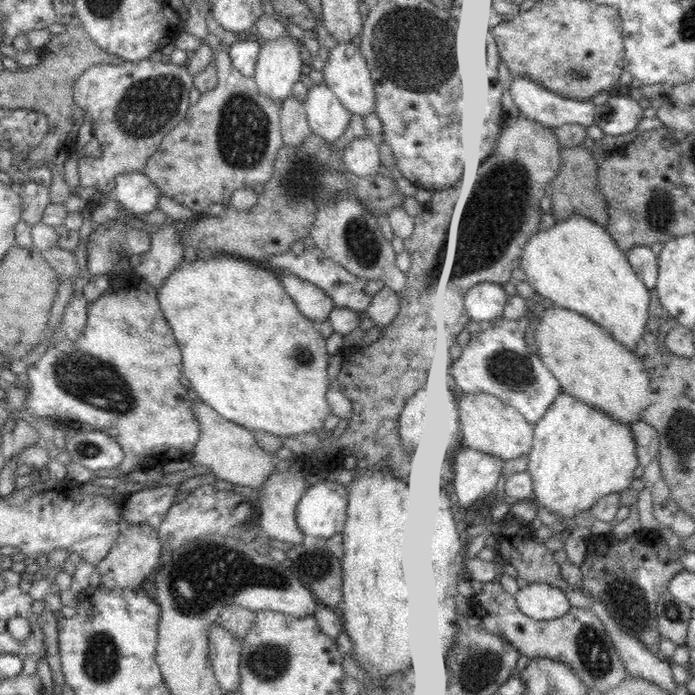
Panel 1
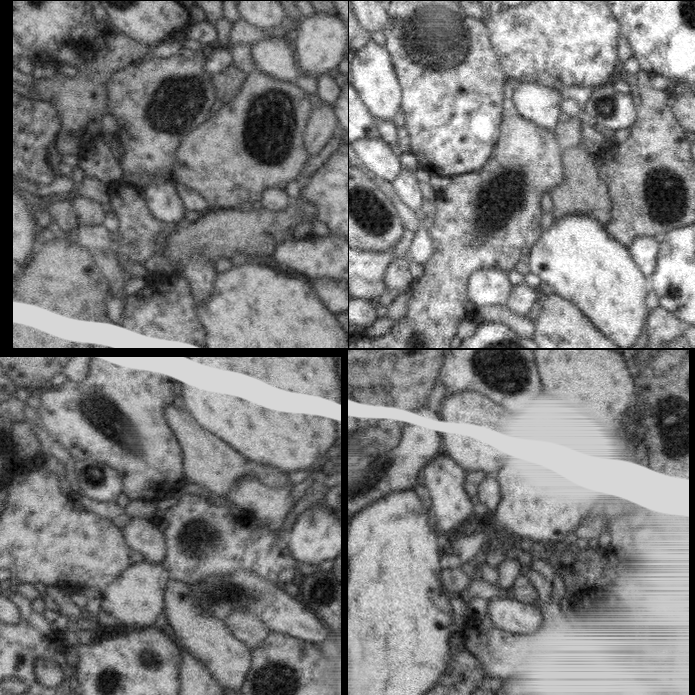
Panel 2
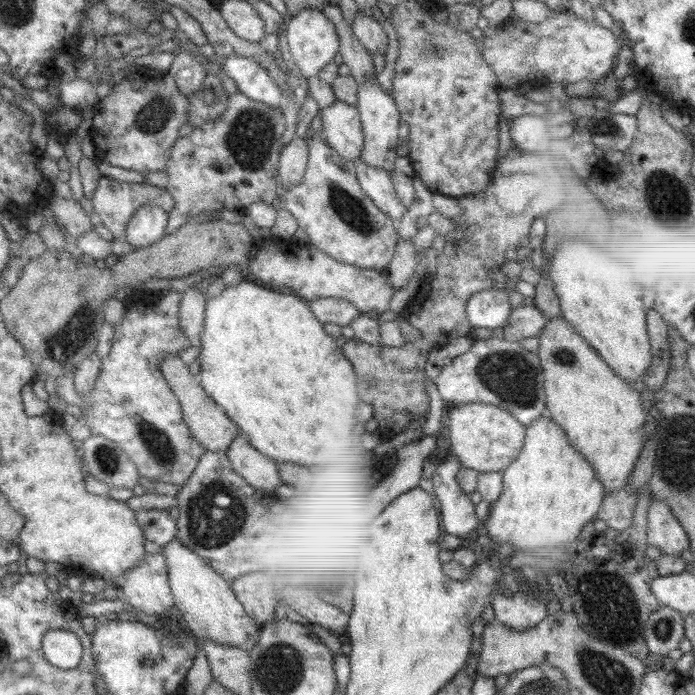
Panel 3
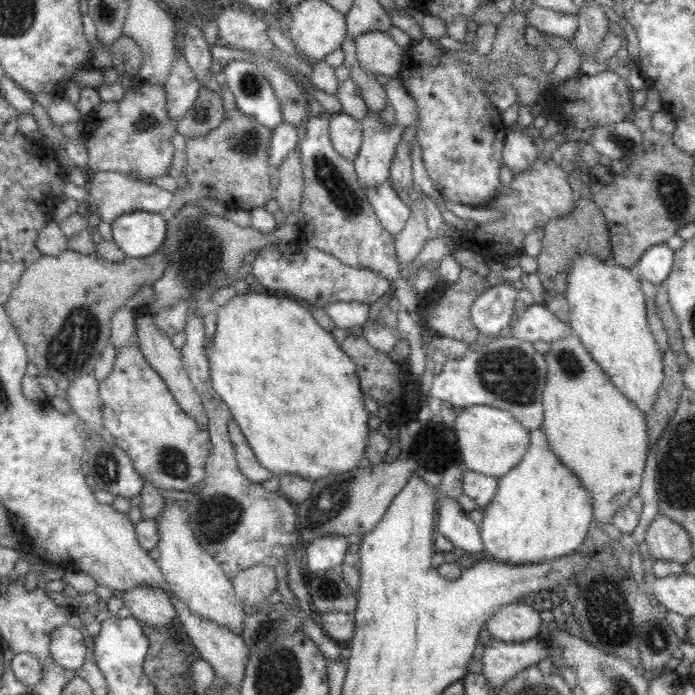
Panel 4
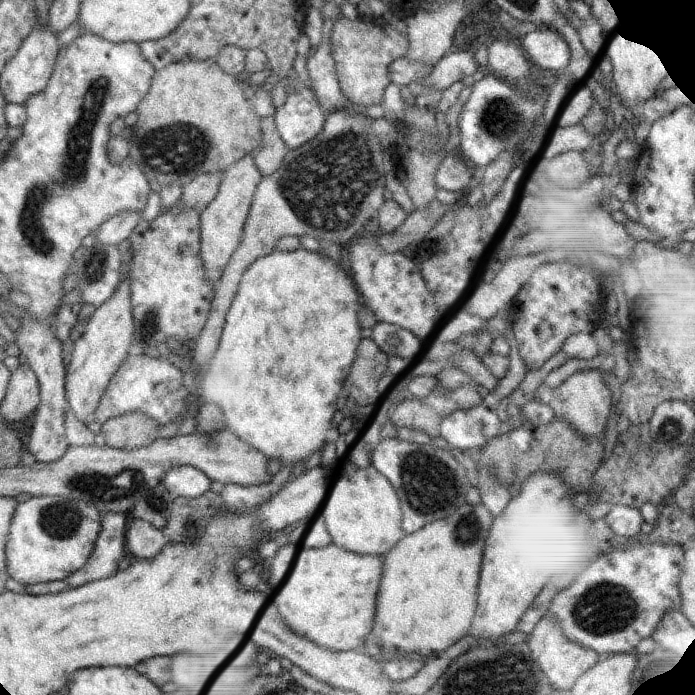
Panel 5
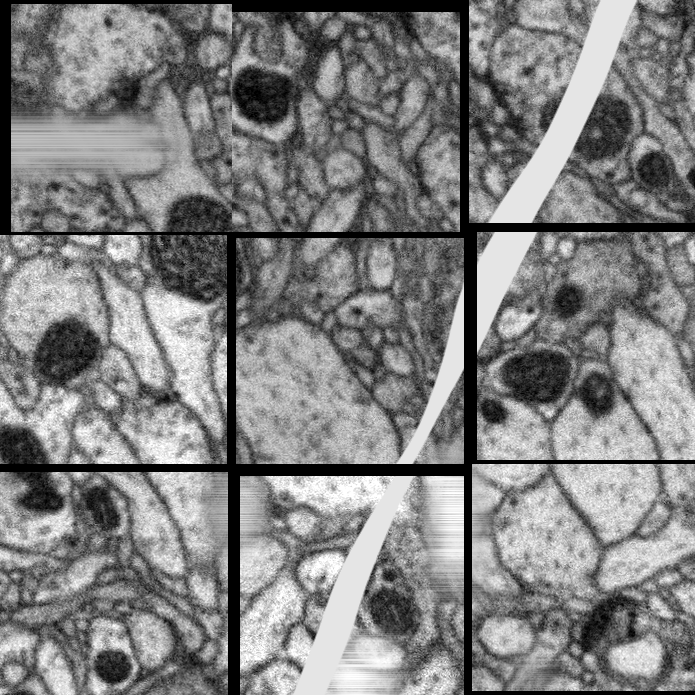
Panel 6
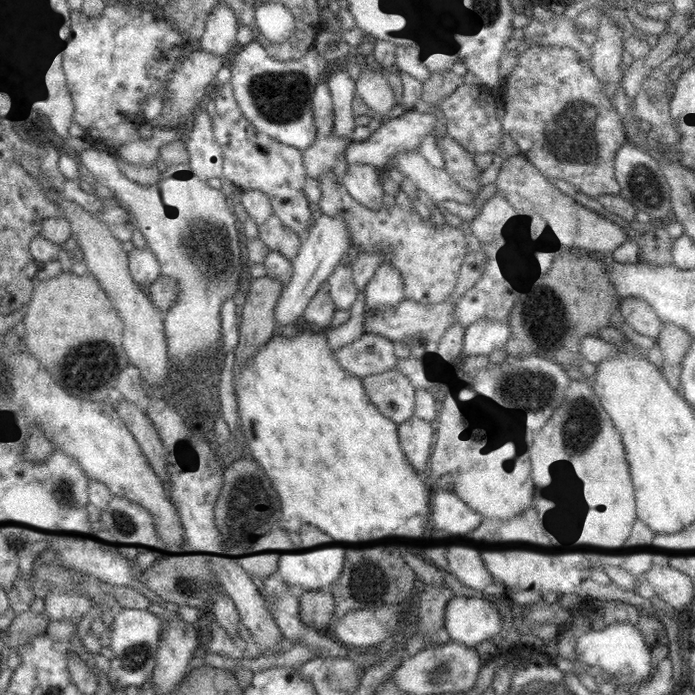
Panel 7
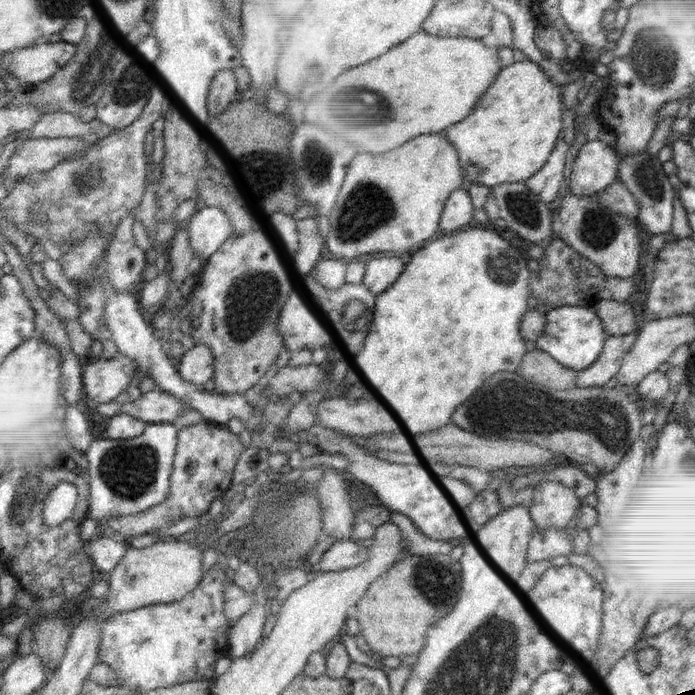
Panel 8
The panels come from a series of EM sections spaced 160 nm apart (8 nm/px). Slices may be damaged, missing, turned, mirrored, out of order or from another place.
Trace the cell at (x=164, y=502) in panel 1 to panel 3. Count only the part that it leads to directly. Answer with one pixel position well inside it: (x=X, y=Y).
(x=157, y=526)

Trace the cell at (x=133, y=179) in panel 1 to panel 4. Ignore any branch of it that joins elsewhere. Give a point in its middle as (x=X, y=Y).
(x=137, y=235)

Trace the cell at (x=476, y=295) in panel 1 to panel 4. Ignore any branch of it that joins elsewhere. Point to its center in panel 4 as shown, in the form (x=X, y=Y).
(x=493, y=311)

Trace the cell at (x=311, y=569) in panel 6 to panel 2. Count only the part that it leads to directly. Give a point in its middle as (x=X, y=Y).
(x=317, y=536)

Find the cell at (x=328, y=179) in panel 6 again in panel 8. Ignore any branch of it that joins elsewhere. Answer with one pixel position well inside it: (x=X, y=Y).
(x=197, y=366)

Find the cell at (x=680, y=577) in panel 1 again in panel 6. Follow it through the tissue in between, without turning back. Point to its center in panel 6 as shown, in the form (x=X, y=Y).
(x=694, y=599)

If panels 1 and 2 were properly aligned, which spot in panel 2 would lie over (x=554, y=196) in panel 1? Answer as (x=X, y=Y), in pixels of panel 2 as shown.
(x=553, y=183)

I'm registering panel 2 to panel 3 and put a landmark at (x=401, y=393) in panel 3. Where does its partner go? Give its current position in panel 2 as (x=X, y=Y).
(x=397, y=388)

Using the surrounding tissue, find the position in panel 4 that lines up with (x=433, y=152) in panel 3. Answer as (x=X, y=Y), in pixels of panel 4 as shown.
(x=433, y=152)

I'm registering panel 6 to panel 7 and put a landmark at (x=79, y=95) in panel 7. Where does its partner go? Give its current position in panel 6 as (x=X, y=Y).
(x=75, y=86)

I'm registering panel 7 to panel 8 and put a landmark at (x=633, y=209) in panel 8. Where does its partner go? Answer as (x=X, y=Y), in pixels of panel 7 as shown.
(x=410, y=654)

